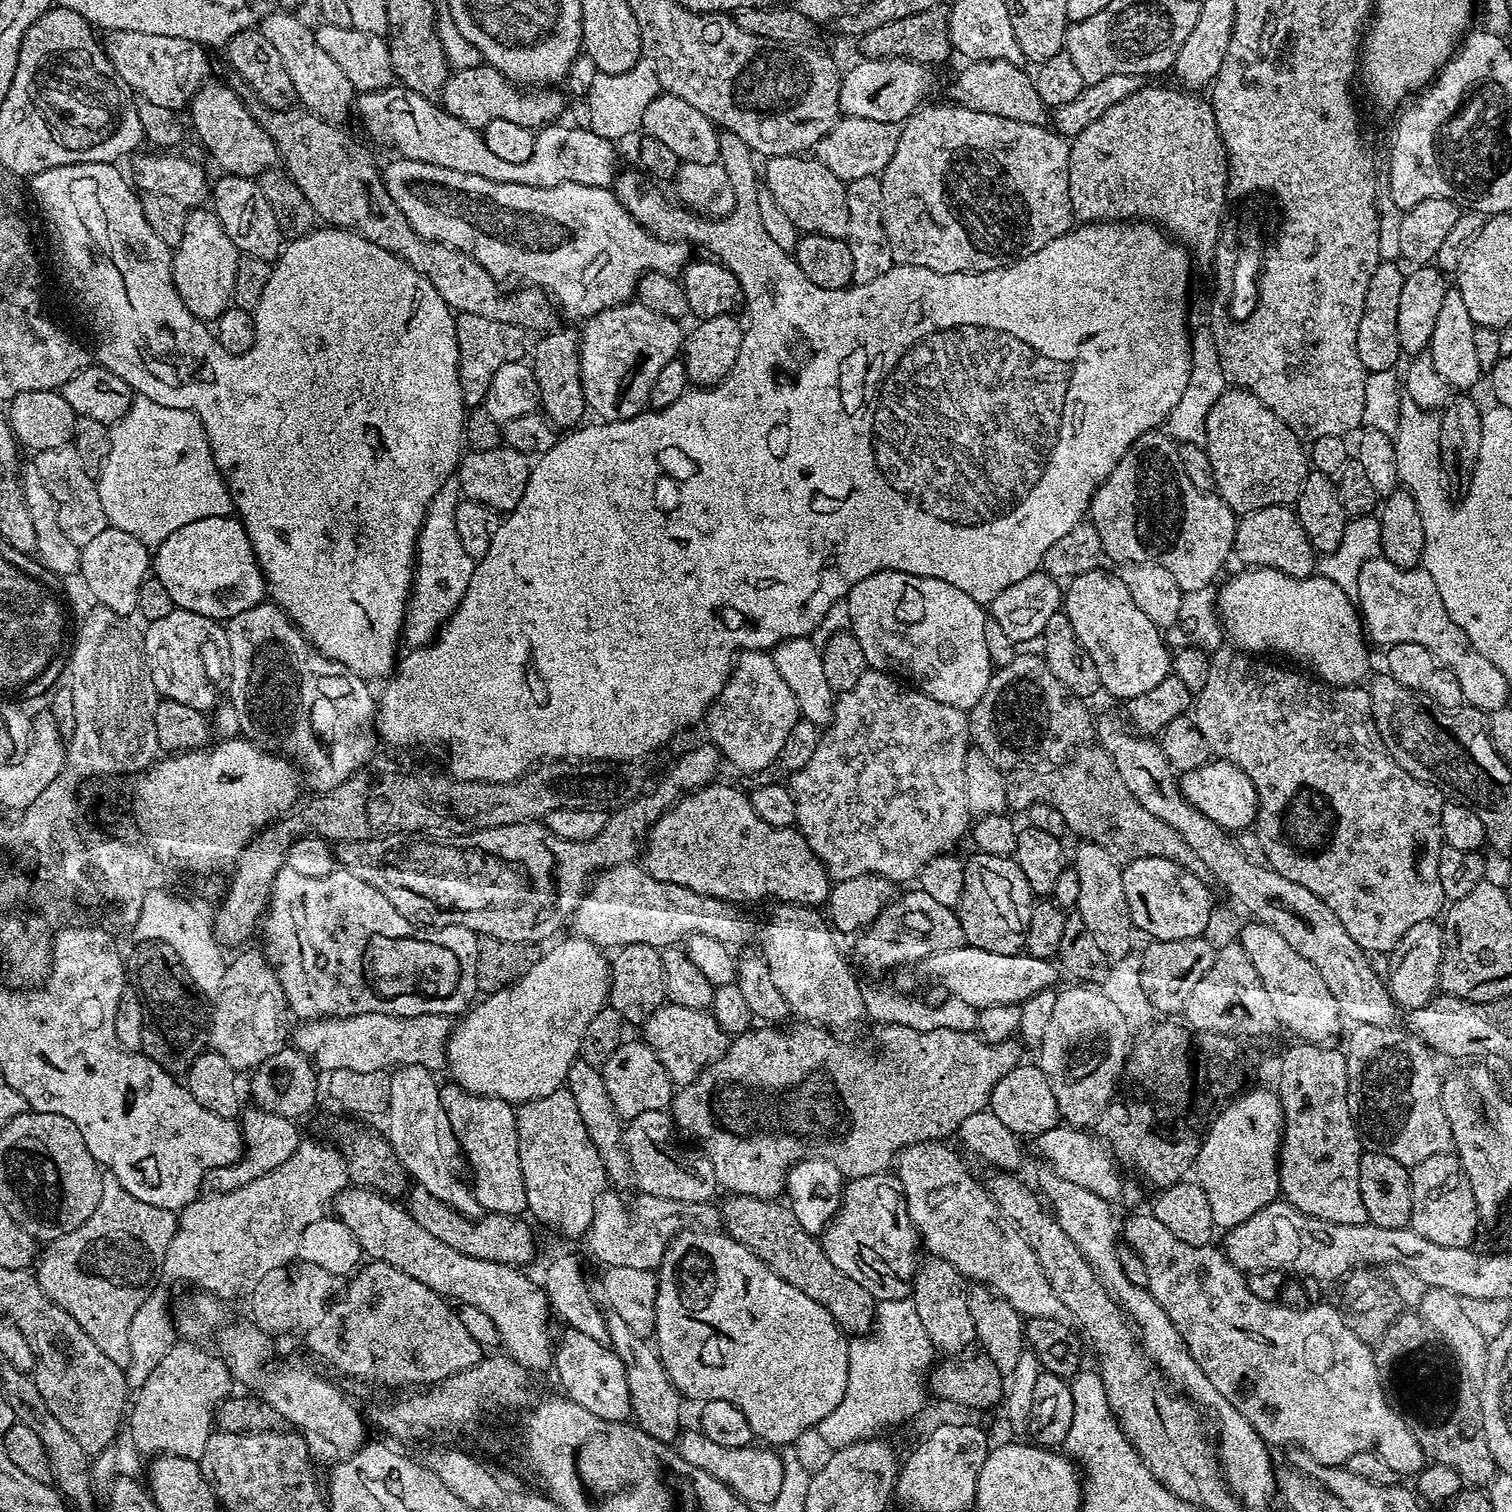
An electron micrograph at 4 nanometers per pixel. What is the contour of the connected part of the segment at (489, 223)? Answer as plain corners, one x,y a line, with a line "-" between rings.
392,158
388,165
383,165
382,179
390,198
402,210
406,222
410,222
417,234
423,240
433,240
436,244
445,244
451,248
456,248
459,252
466,253
474,262
478,262
489,274
498,282
504,282
507,276
513,276
528,286
543,288
552,297
557,309
568,316
573,316
577,322
583,322
588,317
598,314
603,308
613,308
619,304
629,303
636,294
636,281
645,276
648,272
657,272
667,276
679,277
685,267
689,264
689,245
683,240
663,240
662,238
650,234
642,227
632,215
629,214
620,204
615,191
611,187
599,188
598,186
578,186
577,184
563,184
562,186
550,186
549,188
539,188
538,186
518,186
514,182
499,184
490,182
490,178
478,178
474,174
458,174
458,170
446,170
446,166
430,166
426,162
417,160
405,160
403,158

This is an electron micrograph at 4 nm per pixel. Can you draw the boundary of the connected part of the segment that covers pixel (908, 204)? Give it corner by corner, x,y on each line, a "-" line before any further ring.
925,103
903,121
898,146
894,150
894,158
890,158
890,162
879,175
882,186
882,226
890,242
893,261
906,266
922,266
938,274
985,272
995,268
1005,268
1006,265
1020,260
1026,254
1034,254
1034,250
1042,250
1046,242
1054,242
1054,238
1066,235
1074,224
1070,202
1069,141
1048,126
1027,125
1026,122
1018,122
1011,118
966,109
957,103
945,103
938,105
937,108

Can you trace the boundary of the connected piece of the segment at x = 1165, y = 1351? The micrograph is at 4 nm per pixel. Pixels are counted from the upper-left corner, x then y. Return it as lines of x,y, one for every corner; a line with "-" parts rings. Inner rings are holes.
1044,1170
1041,1174
1038,1188
1062,1230
1070,1234
1074,1246
1078,1246
1080,1253
1091,1262
1104,1287
1115,1296
1117,1304
1124,1309
1129,1321
1138,1329
1140,1346
1148,1359
1164,1373
1167,1383
1173,1389
1191,1398
1201,1409
1212,1408
1216,1415
1216,1424
1220,1427
1220,1466
1224,1470
1224,1478
1229,1488
1232,1489
1232,1495
1242,1502
1243,1507
1244,1504
1248,1508
1262,1507
1271,1498
1272,1491
1274,1494
1278,1488
1278,1472
1276,1468
1272,1469
1269,1445
1258,1430
1254,1430
1254,1426
1246,1418
1242,1418
1242,1414
1238,1414
1238,1410
1234,1410
1234,1406
1230,1406
1226,1398
1222,1398
1222,1394
1214,1388
1214,1382
1206,1378
1202,1366
1188,1352
1182,1334
1147,1287
1130,1282
1130,1278
1122,1270
1120,1260
1116,1257
1118,1241
1122,1236
1122,1224
1119,1219
1116,1221
1116,1216
1112,1213
1113,1205
1098,1194
1074,1182
1068,1182
1066,1178
1051,1170

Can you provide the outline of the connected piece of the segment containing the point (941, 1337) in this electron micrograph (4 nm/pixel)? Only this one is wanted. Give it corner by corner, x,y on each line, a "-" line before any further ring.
928,1258
925,1264
923,1261
916,1269
910,1288
910,1299
918,1310
922,1326
926,1326
926,1334
930,1334
933,1349
940,1351
941,1348
944,1354
964,1354
969,1351
967,1348
971,1344
977,1343
974,1318
970,1318
968,1305
969,1285
966,1277
950,1266
950,1262
939,1258

